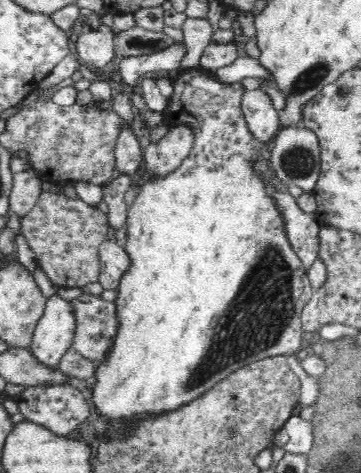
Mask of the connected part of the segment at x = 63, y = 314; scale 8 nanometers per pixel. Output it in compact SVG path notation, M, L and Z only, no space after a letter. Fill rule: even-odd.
M59 295L47 299L43 317L35 327L32 338L31 352L45 366L58 366L62 356L71 348L77 317L70 301Z

